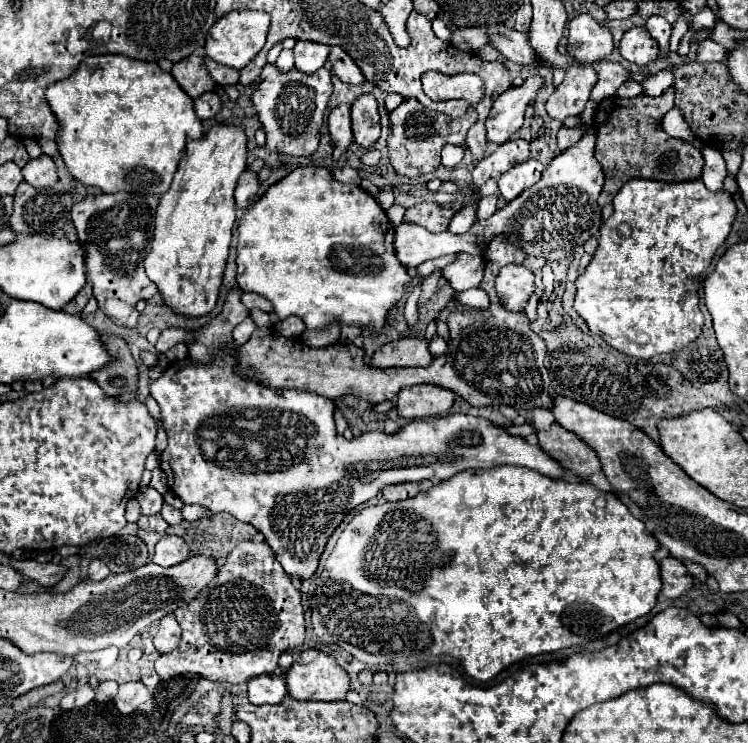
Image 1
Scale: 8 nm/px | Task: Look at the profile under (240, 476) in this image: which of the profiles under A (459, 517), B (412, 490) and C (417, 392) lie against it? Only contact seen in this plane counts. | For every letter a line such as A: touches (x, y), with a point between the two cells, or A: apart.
A: touches (501, 465)
B: touches (407, 481)
C: touches (426, 418)

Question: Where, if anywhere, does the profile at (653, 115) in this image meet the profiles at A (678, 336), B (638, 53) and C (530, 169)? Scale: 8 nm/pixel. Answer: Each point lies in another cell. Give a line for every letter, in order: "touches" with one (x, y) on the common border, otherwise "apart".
A: touches (653, 179)
B: apart
C: apart

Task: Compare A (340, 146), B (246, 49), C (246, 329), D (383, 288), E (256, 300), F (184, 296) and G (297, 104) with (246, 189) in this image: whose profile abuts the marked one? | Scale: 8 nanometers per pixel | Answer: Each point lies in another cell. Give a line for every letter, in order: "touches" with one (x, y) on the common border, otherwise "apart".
A: apart
B: apart
C: apart
D: touches (248, 206)
E: apart
F: touches (235, 189)
G: apart

